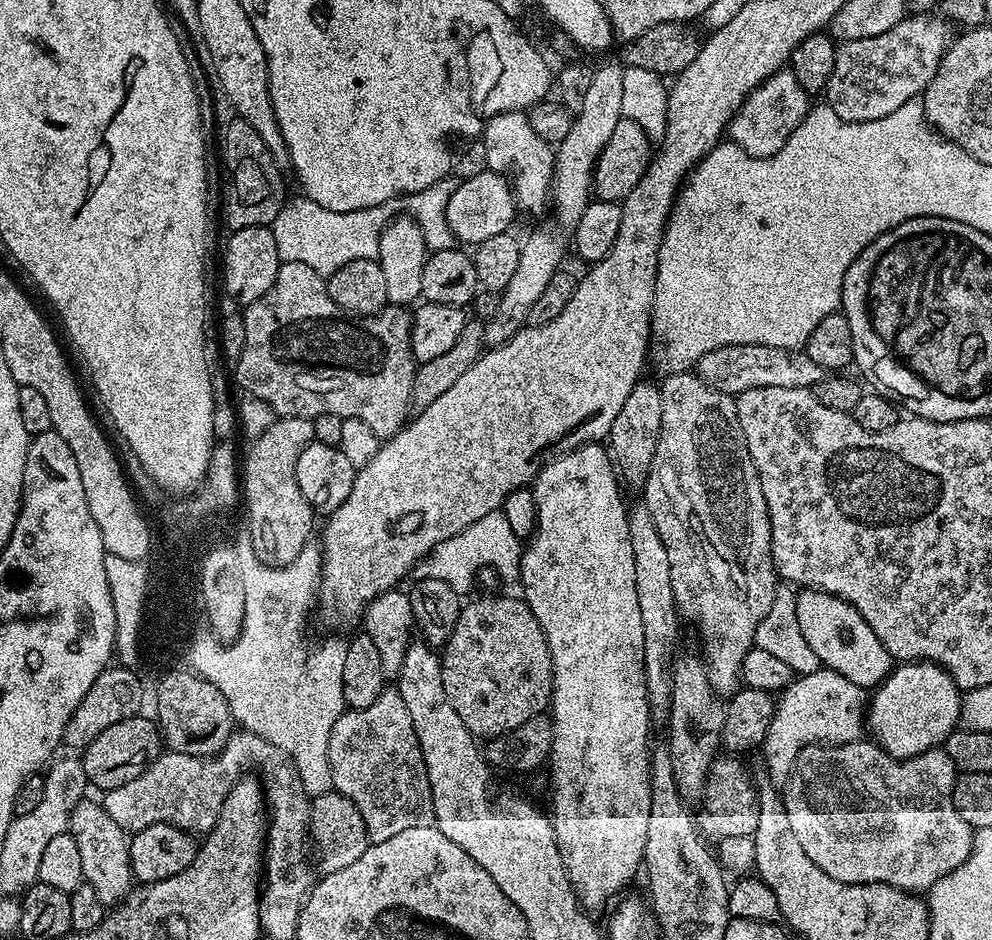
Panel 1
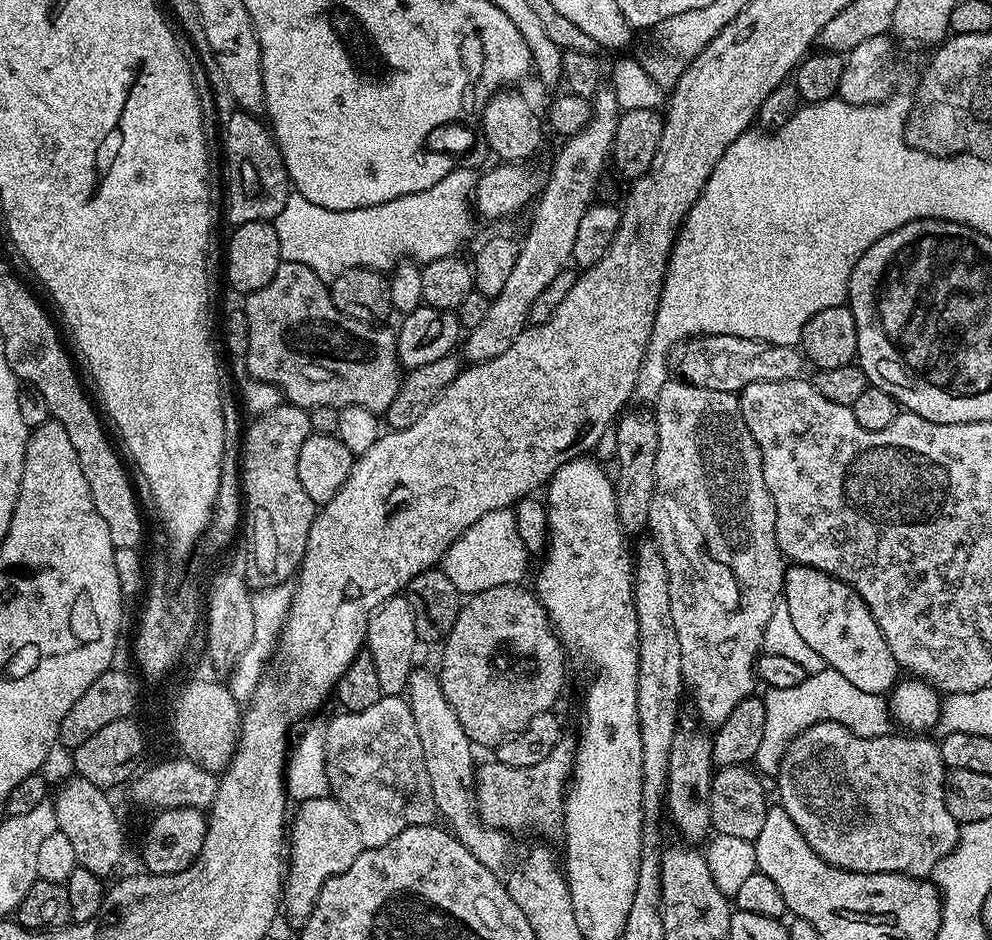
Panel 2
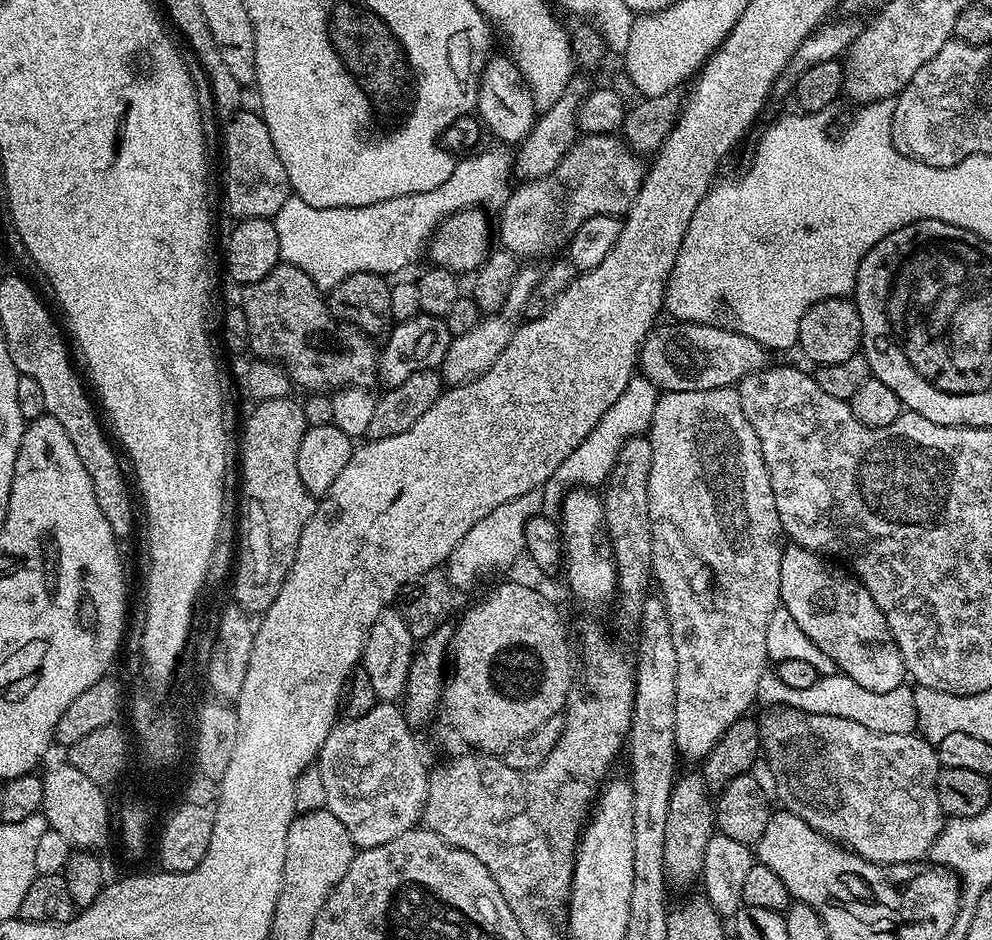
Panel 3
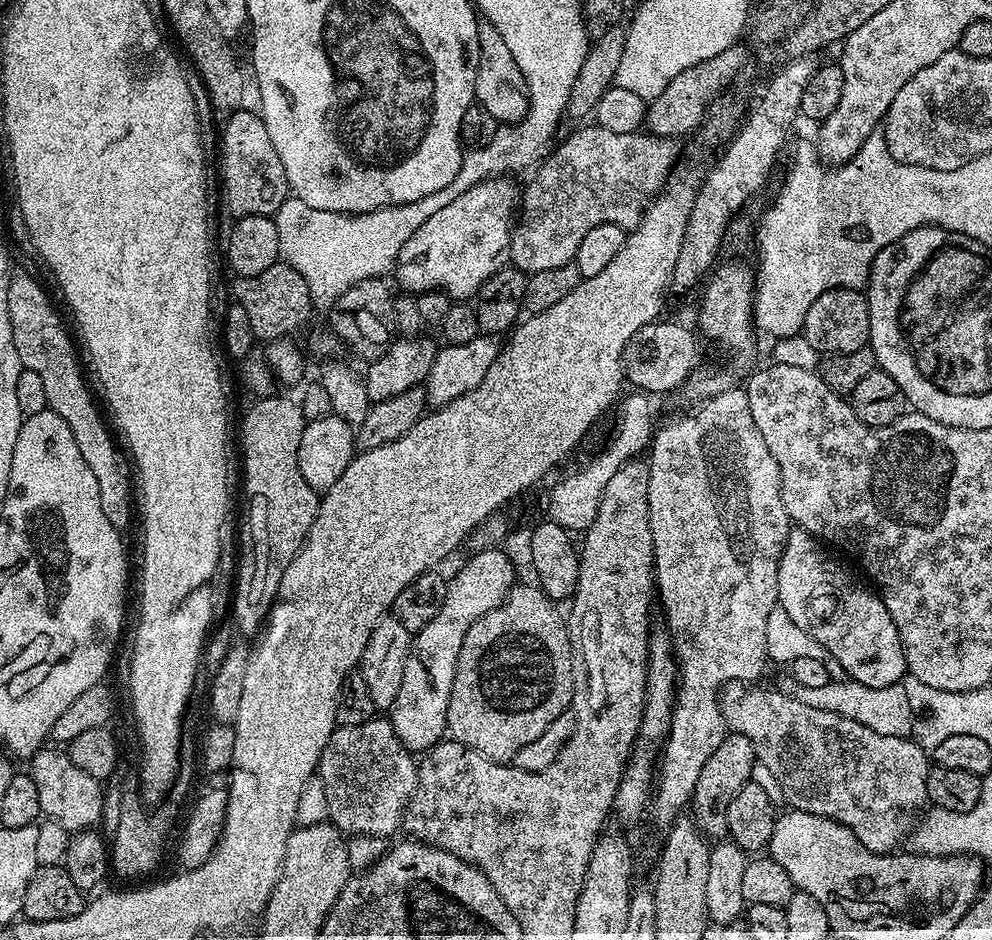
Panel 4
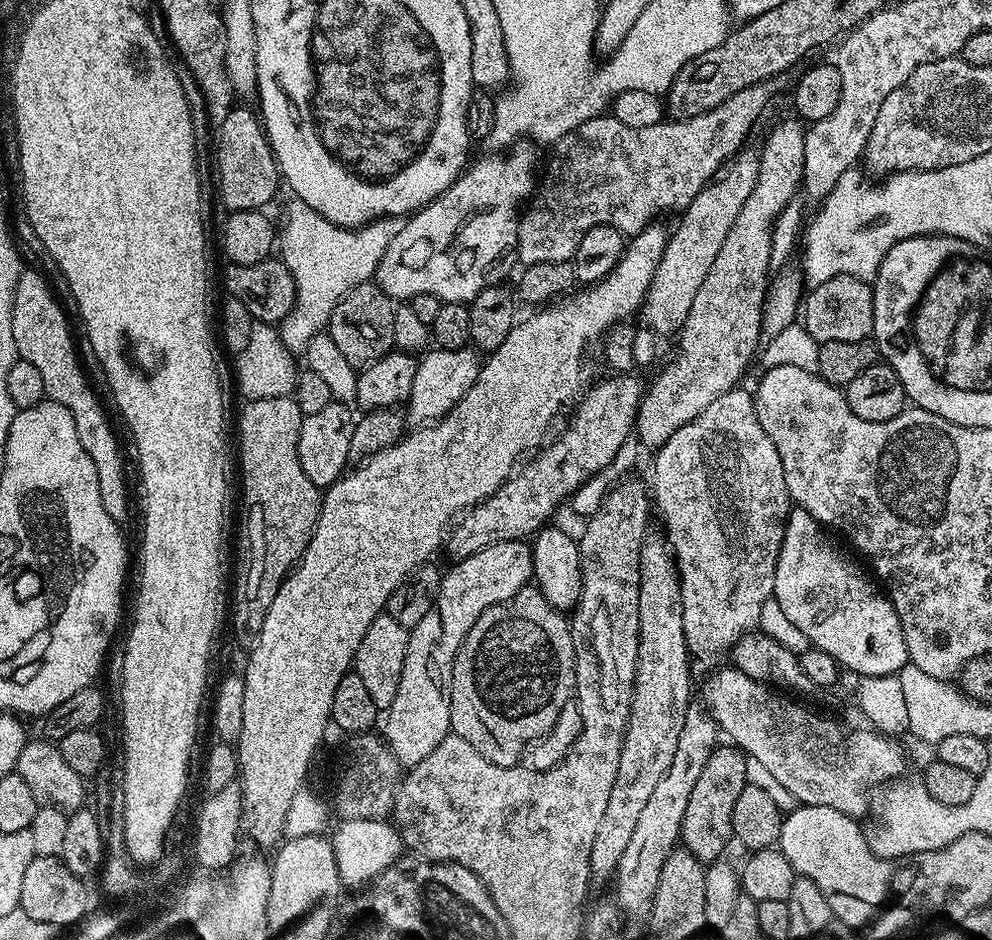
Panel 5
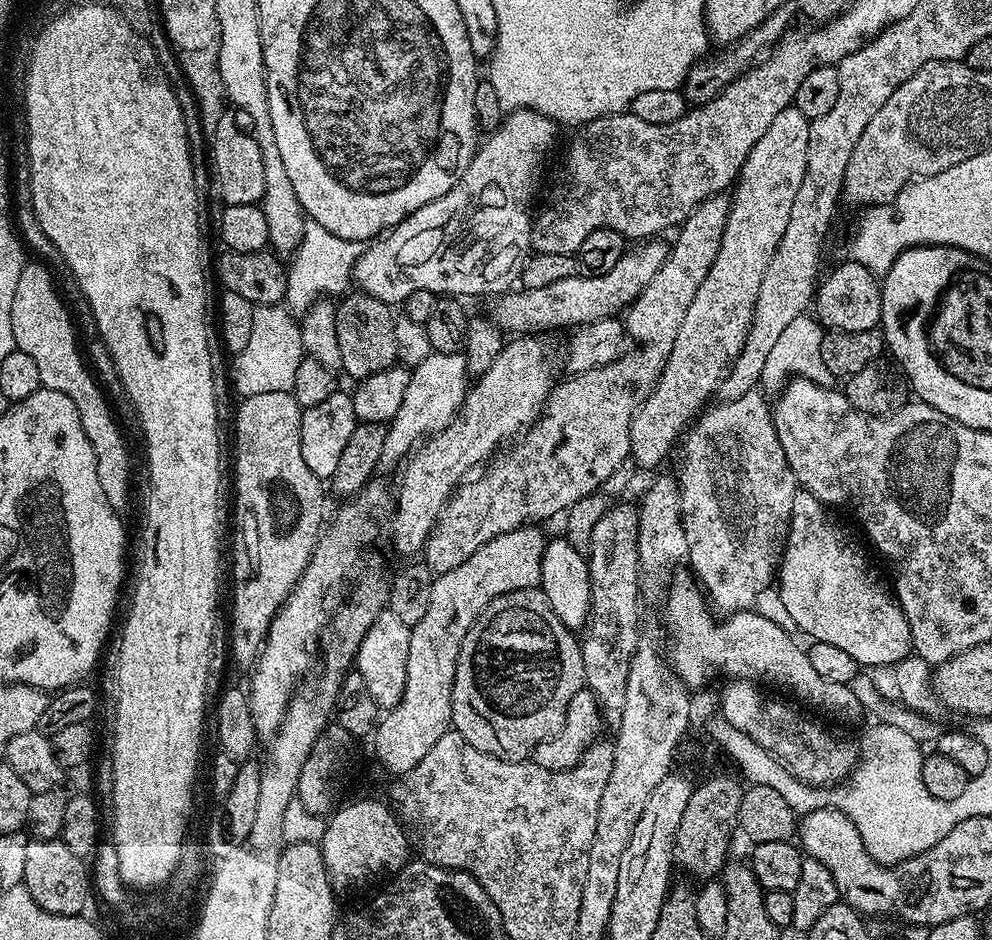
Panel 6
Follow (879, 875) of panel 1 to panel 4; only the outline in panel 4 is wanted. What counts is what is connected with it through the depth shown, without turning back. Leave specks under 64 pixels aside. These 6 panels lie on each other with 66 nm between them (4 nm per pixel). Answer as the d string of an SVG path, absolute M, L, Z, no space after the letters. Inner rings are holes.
M736 686L723 701L725 725L731 731L750 738L757 761L778 778L784 795L783 803L797 812L809 812L830 818L846 826L871 852L892 854L905 843L904 823L925 811L928 798L928 769L930 756L915 740L904 737L886 737L876 734L869 726L848 717L815 709L786 693L752 686L749 692Z

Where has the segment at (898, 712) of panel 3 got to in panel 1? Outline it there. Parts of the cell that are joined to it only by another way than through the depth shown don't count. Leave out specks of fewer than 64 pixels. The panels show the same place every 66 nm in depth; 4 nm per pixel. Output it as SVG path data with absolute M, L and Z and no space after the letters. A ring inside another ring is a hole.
M826 667L795 677L777 697L774 718L760 747L769 783L777 788L783 787L801 749L808 744L826 743L831 746L863 739L866 732L865 704L863 689Z

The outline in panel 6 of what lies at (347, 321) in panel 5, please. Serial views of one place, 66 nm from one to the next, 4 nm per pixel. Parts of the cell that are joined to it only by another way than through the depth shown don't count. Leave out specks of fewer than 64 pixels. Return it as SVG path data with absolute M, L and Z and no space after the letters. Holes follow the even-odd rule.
M349 291L336 304L338 350L342 350L340 368L348 371L353 381L364 380L370 374L378 374L378 370L386 370L397 363L394 346L395 325L396 316L393 309L365 292Z

